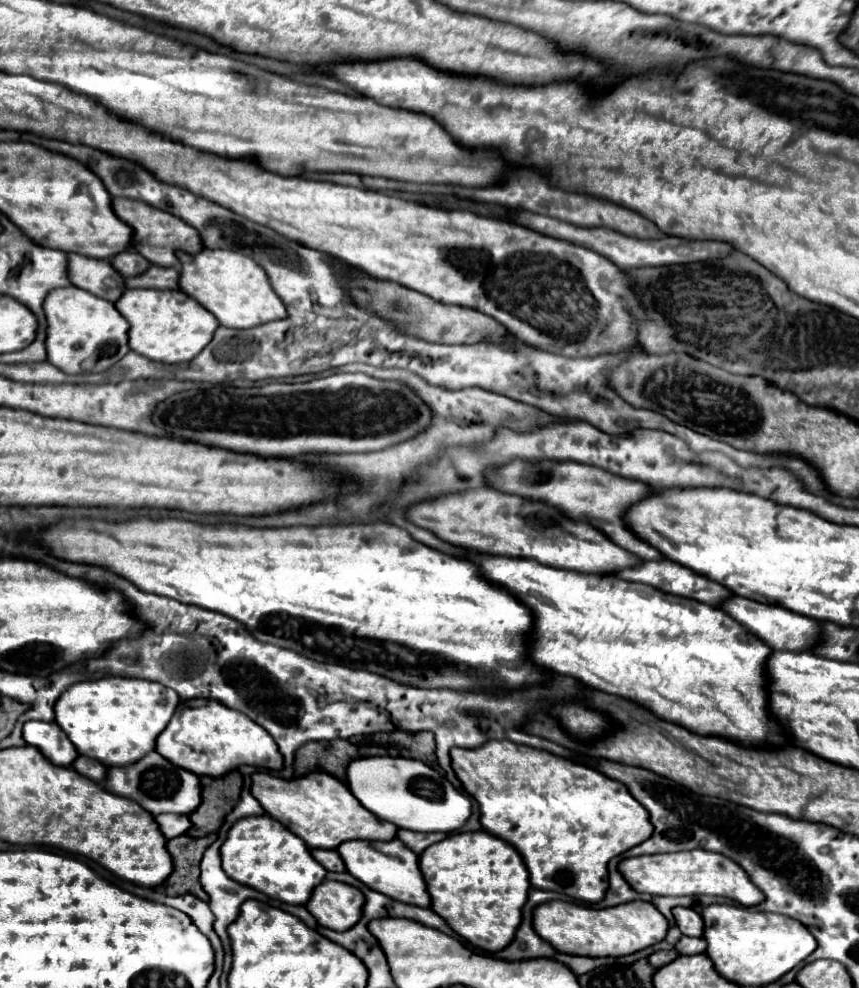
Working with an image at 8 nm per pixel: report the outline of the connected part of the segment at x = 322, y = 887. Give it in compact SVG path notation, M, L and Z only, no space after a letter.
M323 880L311 894L305 908L321 926L343 932L351 928L363 908L363 894L349 884Z

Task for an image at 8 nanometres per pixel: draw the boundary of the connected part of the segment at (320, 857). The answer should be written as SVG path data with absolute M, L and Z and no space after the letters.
M315 848L315 850L311 850L311 856L315 856L315 860L319 864L323 864L325 870L345 872L345 864L343 864L341 856L337 854L337 850L321 850L321 848Z

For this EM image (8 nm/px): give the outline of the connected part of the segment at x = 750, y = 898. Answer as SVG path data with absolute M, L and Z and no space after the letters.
M689 850L673 854L651 854L625 858L619 864L619 872L637 892L647 892L651 896L691 896L709 894L723 896L739 902L741 906L757 906L765 900L763 892L749 880L747 872L731 858L707 850Z

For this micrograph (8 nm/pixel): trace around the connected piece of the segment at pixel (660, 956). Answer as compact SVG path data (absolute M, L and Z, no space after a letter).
M657 950L657 952L653 952L653 954L649 954L649 962L655 966L655 968L661 968L661 966L665 966L667 962L671 962L673 958L677 956L677 952L675 950L671 950L671 952L663 952L663 950Z

